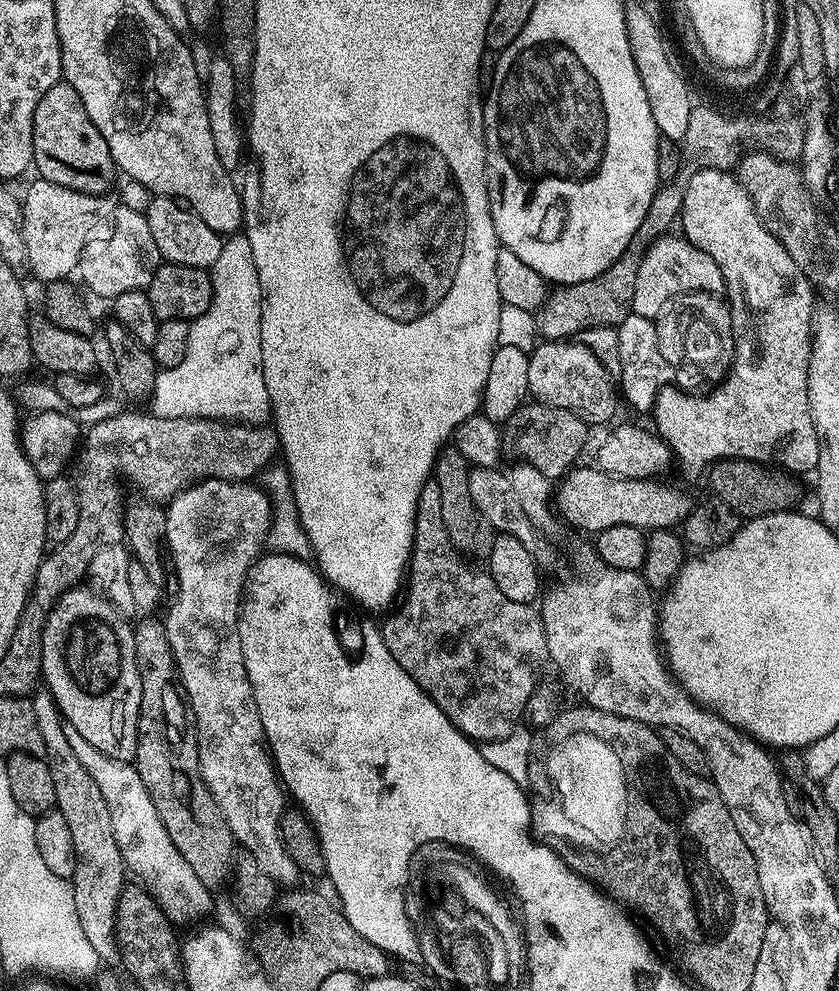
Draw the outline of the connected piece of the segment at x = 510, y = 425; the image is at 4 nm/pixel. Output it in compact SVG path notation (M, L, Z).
M526 402L502 424L502 440L507 451L512 451L517 461L542 470L542 474L546 474L546 478L553 482L567 476L579 461L576 459L588 440L588 432L589 425L570 414L570 410L549 408L547 404L539 402Z

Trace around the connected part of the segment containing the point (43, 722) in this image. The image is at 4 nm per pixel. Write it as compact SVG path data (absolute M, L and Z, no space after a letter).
M40 691L31 697L32 709L36 715L38 730L42 730L42 756L47 761L53 778L56 795L54 808L62 814L62 818L66 818L66 826L70 829L72 854L76 862L70 883L74 894L74 906L78 910L78 922L82 922L86 938L90 938L90 944L101 958L115 957L118 952L116 903L126 883L124 859L118 850L118 842L114 842L114 826L110 826L110 810L106 810L102 790L98 790L86 766L78 762L78 754L74 754L70 741L66 739L66 724L51 692Z

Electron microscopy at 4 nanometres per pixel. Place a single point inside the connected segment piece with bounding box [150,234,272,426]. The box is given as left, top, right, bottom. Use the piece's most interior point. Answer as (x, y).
(220, 378)

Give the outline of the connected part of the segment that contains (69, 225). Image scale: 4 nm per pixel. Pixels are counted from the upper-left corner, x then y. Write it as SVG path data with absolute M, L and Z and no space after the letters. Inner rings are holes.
M39 178L33 180L28 193L22 196L27 267L40 282L71 277L71 272L73 275L79 269L84 247L93 239L96 223L111 210L112 200L108 194L92 195Z

